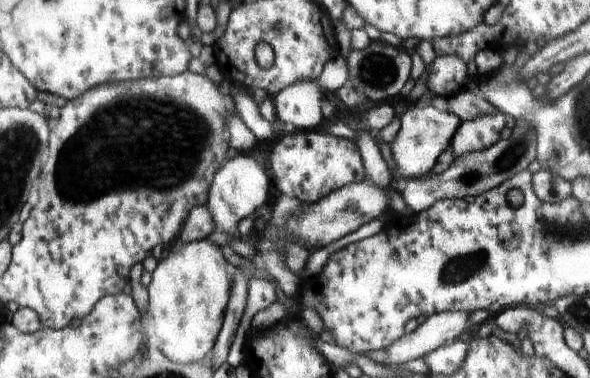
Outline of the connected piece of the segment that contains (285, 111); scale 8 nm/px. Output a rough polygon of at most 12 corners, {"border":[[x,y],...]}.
{"border":[[298,80],[272,96],[277,117],[296,131],[326,122],[332,95]]}

